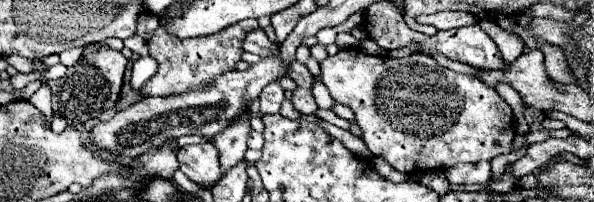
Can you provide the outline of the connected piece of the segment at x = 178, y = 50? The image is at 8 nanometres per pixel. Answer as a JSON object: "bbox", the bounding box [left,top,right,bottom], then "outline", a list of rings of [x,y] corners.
{"bbox":[142,20,258,96],"outline":[[[244,20],[240,24],[232,24],[216,34],[200,36],[200,38],[176,38],[166,30],[166,24],[154,30],[148,46],[150,56],[158,62],[158,72],[142,86],[144,96],[174,96],[184,92],[206,90],[214,84],[214,80],[226,72],[236,70],[236,64],[242,60],[244,38],[258,28],[258,20]]]}

